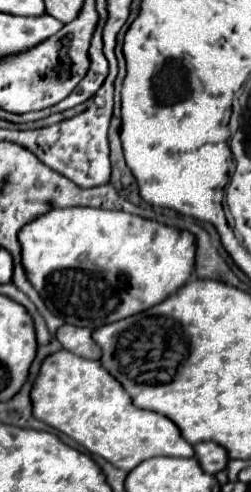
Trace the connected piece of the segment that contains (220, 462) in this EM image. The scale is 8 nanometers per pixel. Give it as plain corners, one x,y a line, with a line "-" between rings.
207,441
207,443
195,445
195,459
199,461
199,465
203,467
205,473
215,475
215,473
219,473
227,467
229,453
221,445
217,445
213,441

